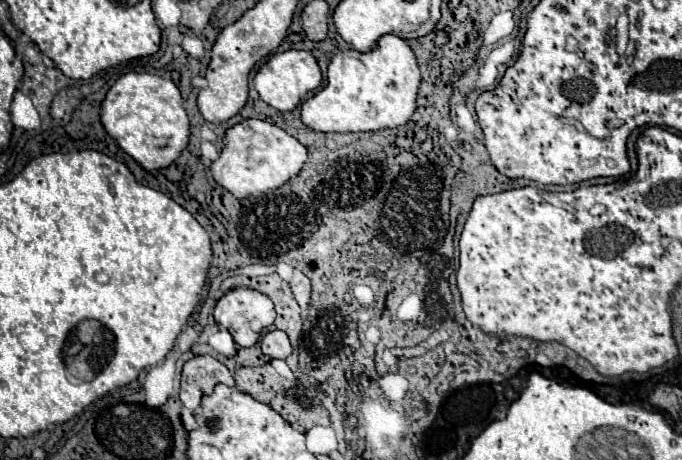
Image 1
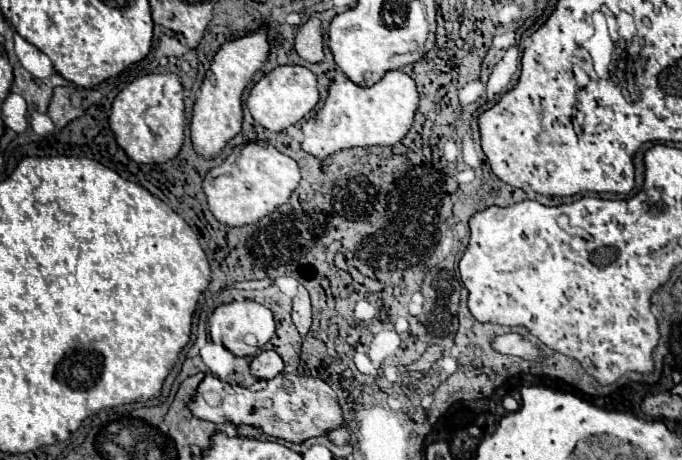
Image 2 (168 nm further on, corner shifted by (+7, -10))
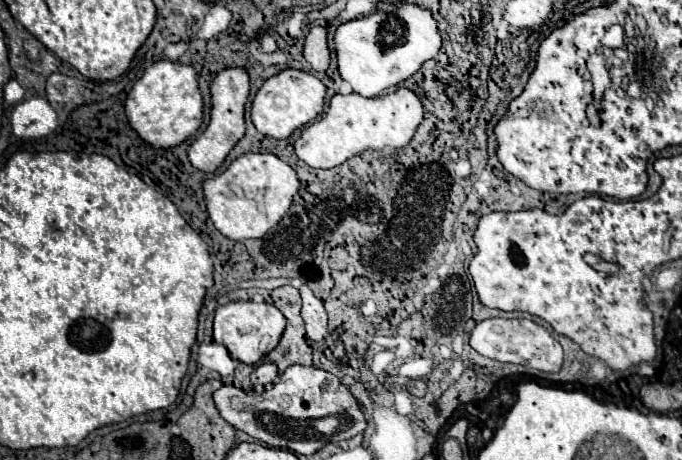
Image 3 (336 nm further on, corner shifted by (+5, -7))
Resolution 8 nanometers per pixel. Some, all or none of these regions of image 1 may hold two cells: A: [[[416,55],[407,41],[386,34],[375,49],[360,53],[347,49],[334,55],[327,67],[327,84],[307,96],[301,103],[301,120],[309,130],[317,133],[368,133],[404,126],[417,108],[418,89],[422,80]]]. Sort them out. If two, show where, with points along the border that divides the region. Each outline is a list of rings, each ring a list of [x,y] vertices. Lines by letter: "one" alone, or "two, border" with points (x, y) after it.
A: one

